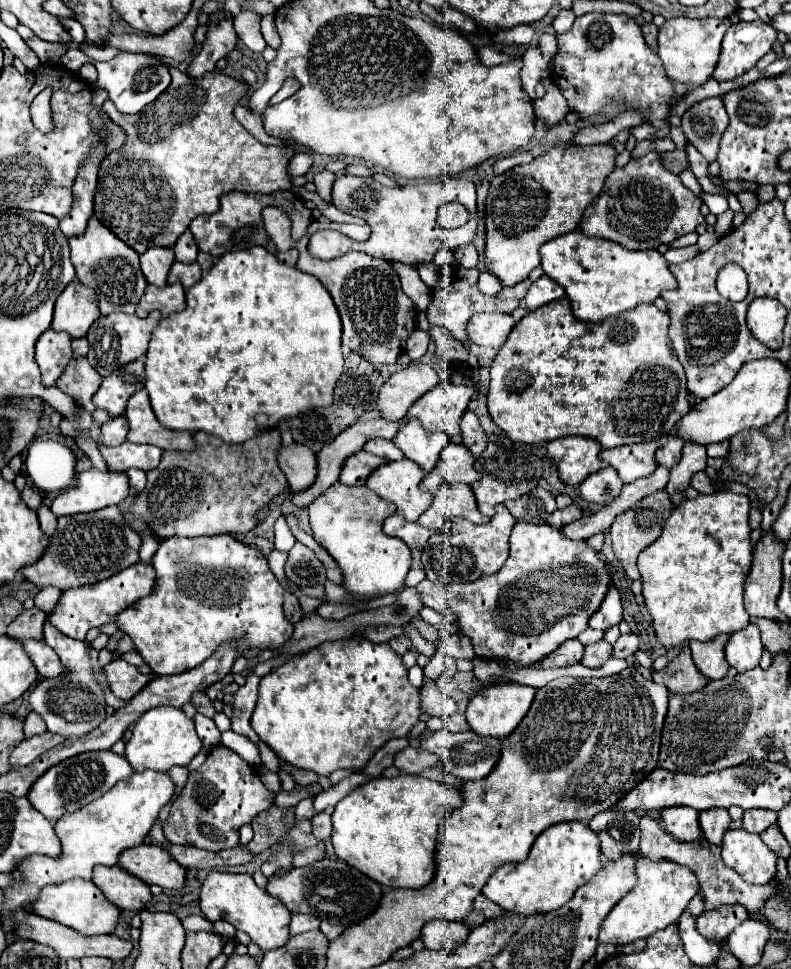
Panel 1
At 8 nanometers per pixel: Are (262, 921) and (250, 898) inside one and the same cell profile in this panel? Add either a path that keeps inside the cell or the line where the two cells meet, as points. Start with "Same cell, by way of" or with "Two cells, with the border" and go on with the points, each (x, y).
Same cell, by way of (254, 910)

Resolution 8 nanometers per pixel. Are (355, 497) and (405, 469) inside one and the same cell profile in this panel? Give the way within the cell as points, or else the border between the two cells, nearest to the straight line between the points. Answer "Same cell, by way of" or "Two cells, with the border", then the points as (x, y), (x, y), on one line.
Two cells, with the border (366, 485), (367, 488), (381, 496), (383, 500), (396, 504), (398, 513)

